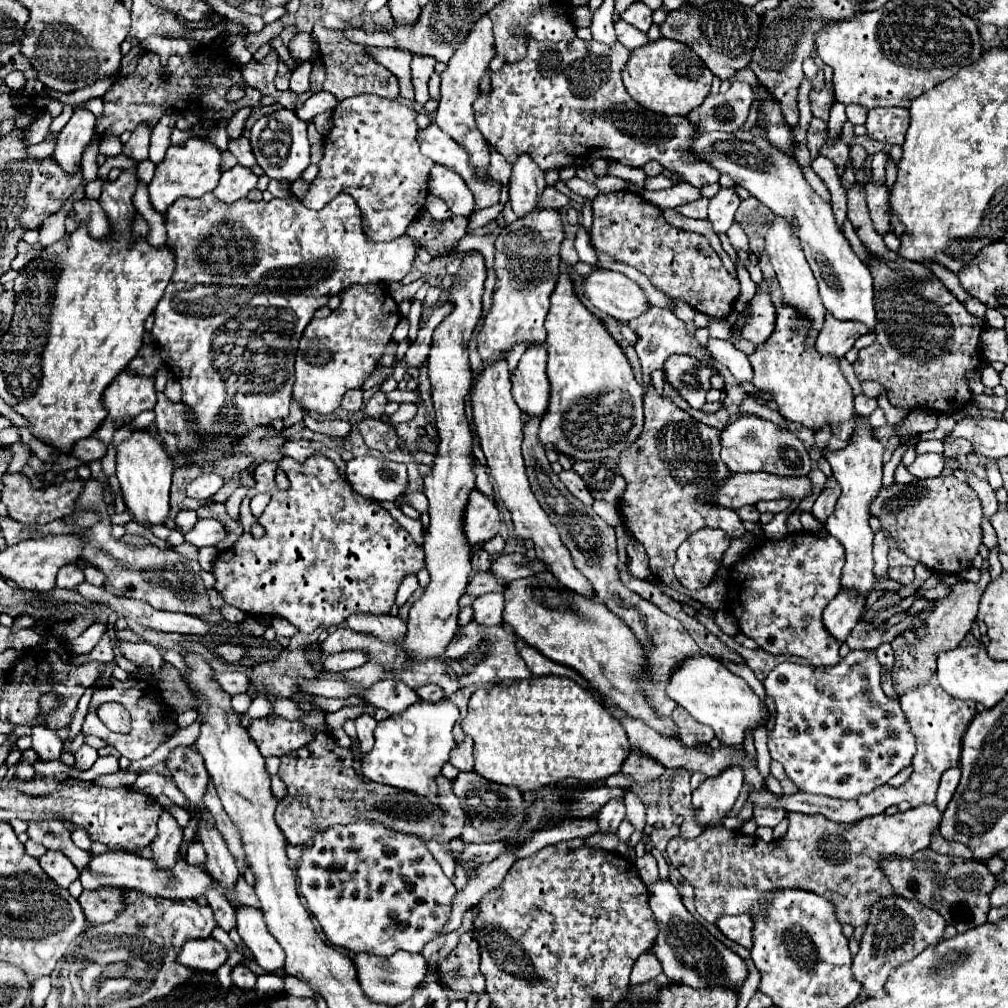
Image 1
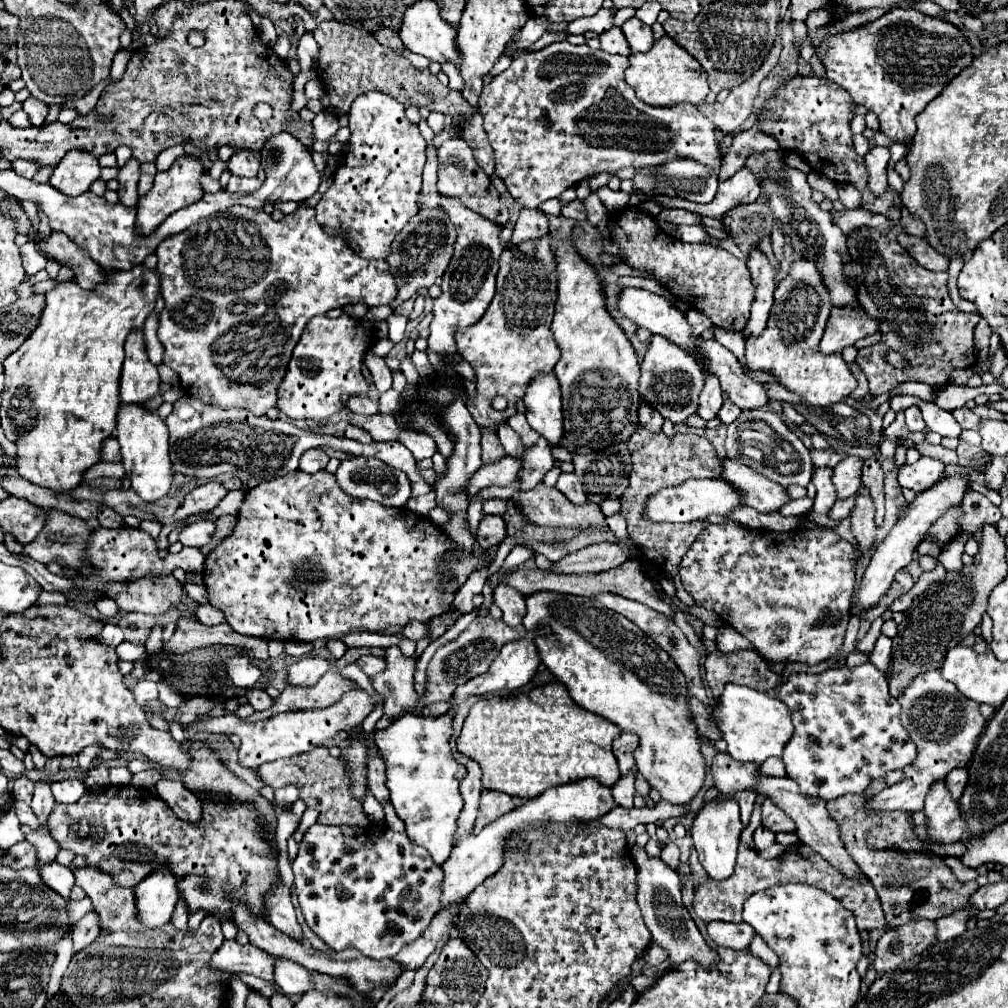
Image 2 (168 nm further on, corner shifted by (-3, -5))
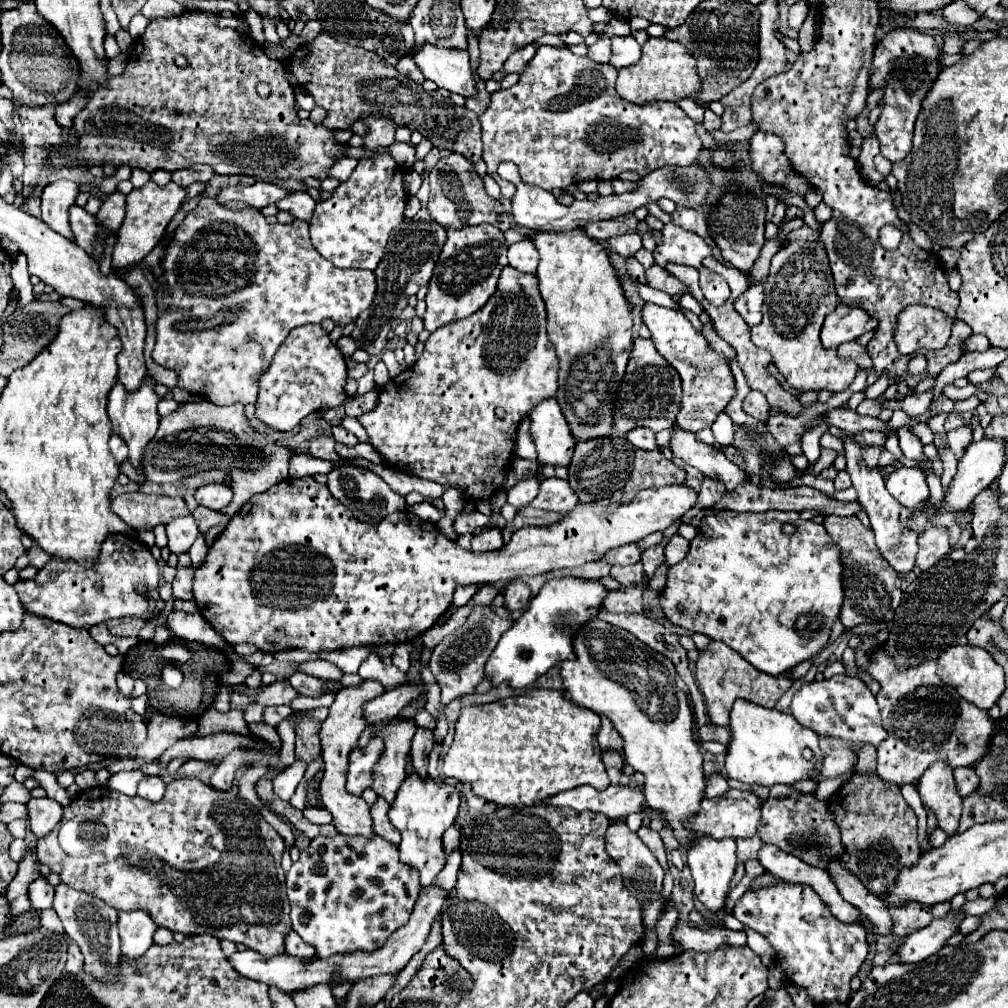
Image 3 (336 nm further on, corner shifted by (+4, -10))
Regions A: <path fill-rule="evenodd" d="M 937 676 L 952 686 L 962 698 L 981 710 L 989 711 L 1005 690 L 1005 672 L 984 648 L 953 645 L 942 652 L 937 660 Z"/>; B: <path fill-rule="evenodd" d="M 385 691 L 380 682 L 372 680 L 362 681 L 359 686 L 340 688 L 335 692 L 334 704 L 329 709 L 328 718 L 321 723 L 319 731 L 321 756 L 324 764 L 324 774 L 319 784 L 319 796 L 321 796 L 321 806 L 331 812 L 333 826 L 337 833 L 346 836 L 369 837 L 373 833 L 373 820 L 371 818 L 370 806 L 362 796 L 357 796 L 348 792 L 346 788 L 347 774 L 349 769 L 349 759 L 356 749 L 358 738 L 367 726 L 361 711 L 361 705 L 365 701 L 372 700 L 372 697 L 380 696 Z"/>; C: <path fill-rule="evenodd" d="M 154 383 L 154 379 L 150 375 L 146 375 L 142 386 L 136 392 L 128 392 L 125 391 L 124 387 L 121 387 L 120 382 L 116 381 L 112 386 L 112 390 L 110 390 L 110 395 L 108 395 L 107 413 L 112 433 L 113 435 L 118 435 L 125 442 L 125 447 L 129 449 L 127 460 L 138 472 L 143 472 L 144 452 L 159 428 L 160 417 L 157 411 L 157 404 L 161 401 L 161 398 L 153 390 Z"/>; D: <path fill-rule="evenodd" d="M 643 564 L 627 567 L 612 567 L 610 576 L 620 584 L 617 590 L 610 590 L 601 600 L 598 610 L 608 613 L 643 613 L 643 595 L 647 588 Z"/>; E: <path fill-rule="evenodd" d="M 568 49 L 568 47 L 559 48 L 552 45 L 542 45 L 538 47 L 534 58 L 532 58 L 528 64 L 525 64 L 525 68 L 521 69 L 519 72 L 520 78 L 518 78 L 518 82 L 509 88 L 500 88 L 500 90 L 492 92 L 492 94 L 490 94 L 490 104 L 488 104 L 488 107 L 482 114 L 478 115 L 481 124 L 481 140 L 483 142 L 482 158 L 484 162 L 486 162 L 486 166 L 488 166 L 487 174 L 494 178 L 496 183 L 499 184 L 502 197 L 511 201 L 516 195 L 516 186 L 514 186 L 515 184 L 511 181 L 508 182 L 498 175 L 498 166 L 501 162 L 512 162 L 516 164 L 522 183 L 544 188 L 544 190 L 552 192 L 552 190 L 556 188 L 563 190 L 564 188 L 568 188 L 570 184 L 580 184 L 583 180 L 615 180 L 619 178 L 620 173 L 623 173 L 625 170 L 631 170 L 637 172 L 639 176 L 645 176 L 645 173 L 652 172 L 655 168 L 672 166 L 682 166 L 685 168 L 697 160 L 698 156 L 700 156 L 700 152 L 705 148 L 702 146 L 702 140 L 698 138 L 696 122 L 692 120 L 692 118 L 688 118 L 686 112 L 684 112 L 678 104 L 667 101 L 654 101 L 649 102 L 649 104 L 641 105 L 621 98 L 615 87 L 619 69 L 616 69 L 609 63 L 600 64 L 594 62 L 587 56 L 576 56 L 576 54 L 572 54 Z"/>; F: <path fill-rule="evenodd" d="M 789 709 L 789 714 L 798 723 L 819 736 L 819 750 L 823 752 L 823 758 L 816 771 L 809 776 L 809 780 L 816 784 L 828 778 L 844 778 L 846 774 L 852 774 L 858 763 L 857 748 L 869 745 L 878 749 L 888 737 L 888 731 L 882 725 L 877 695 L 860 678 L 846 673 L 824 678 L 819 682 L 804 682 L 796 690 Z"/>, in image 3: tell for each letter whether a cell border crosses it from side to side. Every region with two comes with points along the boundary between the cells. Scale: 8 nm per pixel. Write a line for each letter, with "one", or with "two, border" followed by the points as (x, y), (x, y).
A: one
B: one
C: one
D: one
E: one
F: one

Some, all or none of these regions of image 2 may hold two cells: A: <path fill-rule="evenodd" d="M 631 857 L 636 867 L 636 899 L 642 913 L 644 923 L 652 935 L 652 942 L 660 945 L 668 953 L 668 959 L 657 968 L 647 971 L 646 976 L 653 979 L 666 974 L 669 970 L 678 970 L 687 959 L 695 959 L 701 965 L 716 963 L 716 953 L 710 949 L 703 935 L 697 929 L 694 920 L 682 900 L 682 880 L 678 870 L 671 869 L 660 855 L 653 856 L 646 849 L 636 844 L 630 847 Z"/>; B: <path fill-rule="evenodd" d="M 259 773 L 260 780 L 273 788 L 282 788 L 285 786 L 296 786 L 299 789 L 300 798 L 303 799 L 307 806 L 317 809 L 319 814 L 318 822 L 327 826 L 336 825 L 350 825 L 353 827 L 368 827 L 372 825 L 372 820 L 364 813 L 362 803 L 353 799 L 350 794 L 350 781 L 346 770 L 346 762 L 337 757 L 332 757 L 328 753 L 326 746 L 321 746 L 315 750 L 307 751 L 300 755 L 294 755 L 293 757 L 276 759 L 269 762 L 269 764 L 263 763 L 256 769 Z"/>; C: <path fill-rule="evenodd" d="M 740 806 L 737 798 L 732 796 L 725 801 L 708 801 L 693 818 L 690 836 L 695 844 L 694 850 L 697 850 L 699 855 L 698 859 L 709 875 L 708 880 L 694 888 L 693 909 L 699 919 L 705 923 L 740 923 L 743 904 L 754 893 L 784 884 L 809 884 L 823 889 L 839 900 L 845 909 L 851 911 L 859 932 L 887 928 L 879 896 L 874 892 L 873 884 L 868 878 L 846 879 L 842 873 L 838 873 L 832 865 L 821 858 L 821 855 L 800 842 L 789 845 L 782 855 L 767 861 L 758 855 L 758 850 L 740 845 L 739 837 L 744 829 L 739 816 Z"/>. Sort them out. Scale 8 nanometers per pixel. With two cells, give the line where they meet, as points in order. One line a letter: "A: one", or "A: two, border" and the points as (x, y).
A: one
B: one
C: two, border (740, 845), (737, 850), (733, 872), (722, 880), (709, 878)

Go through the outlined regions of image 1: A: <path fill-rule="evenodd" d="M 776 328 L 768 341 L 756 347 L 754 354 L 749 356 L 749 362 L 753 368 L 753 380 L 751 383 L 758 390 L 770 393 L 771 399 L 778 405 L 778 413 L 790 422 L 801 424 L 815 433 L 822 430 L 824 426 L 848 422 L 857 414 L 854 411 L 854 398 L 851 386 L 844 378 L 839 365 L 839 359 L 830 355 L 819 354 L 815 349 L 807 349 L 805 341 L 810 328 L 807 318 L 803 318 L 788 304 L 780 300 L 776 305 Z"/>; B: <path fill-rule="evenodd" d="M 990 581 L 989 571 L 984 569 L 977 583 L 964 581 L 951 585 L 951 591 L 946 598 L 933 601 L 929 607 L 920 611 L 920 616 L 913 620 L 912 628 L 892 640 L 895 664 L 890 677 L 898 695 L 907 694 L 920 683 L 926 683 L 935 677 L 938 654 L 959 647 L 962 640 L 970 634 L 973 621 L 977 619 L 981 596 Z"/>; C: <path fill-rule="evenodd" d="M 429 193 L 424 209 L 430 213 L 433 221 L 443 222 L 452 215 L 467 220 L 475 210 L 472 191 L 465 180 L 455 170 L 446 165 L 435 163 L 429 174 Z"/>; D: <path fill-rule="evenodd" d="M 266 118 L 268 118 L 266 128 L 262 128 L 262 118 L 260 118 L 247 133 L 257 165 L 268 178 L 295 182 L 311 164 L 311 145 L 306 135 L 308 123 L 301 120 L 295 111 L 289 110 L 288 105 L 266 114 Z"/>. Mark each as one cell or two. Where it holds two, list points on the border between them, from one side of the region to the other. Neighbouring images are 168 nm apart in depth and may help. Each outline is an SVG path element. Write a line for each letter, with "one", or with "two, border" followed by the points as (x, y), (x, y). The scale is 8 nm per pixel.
A: one
B: one
C: two, border (428, 193), (432, 193), (440, 198), (453, 214)
D: one

